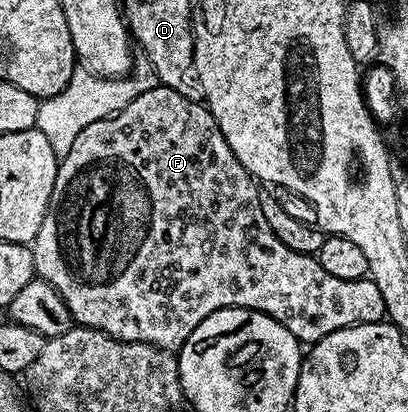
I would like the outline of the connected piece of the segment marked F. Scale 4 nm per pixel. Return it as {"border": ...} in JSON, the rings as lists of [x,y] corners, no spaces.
{"border":[[[157,84],[139,94],[130,104],[126,104],[126,108],[122,108],[122,112],[118,112],[113,118],[103,118],[94,124],[86,124],[86,128],[78,132],[78,140],[70,144],[70,152],[66,152],[66,156],[59,159],[54,192],[46,208],[42,228],[38,228],[30,245],[34,256],[35,277],[49,282],[58,292],[58,296],[62,296],[66,308],[70,308],[73,323],[77,327],[101,330],[118,341],[144,342],[159,350],[176,352],[184,345],[190,332],[194,332],[194,328],[198,328],[198,324],[206,320],[206,316],[231,306],[269,314],[274,320],[281,322],[301,344],[321,342],[323,338],[330,336],[330,332],[338,332],[347,326],[385,321],[382,292],[378,292],[378,284],[371,277],[338,280],[338,276],[330,276],[330,272],[322,268],[319,257],[294,252],[286,248],[286,244],[282,244],[278,236],[274,236],[270,224],[266,224],[266,216],[262,216],[261,187],[257,179],[253,178],[249,170],[242,168],[238,156],[234,156],[230,144],[226,144],[226,136],[222,136],[207,105],[199,101],[191,102],[186,95],[187,93]]]}

